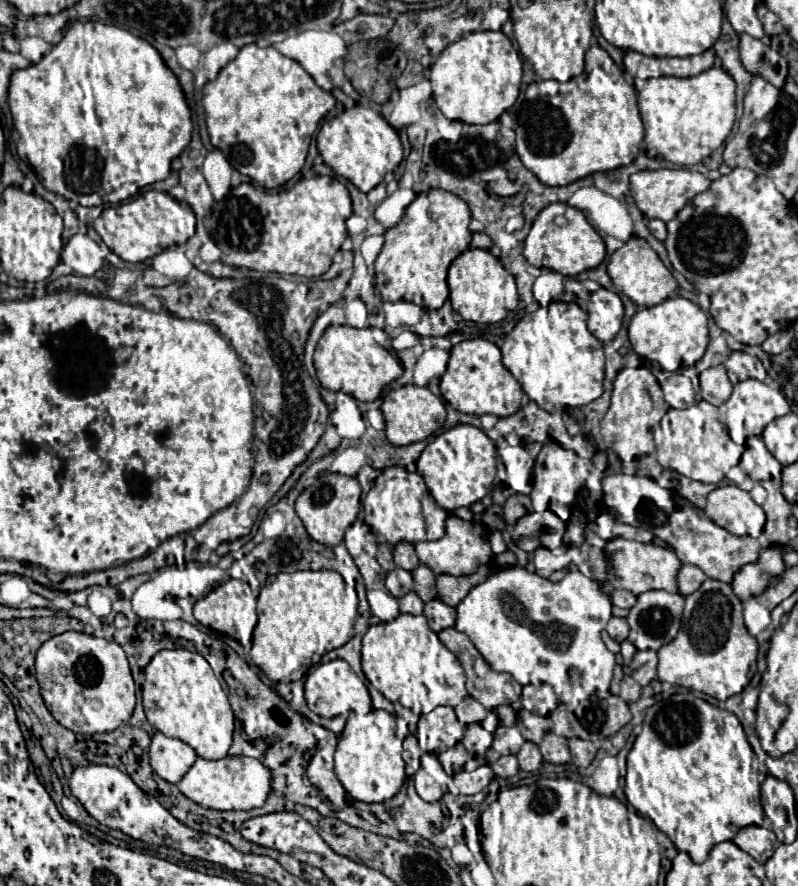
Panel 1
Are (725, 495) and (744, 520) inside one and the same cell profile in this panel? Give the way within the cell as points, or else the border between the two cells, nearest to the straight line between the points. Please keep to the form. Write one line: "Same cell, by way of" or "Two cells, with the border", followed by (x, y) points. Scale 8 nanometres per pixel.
Same cell, by way of (732, 502), (744, 514)

